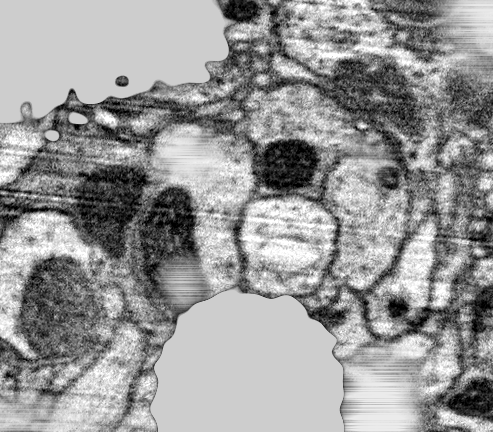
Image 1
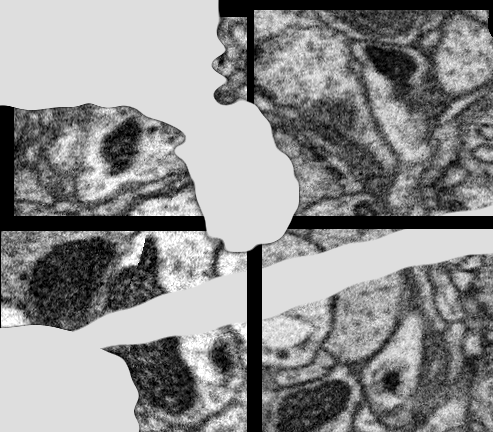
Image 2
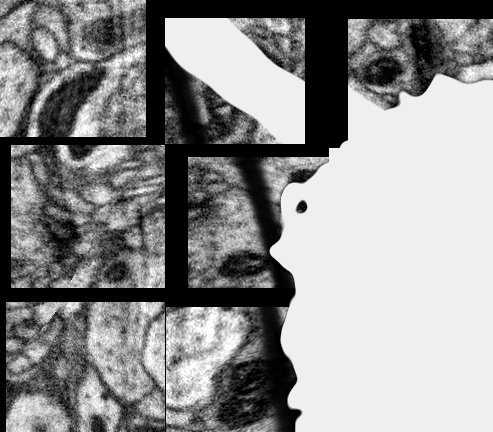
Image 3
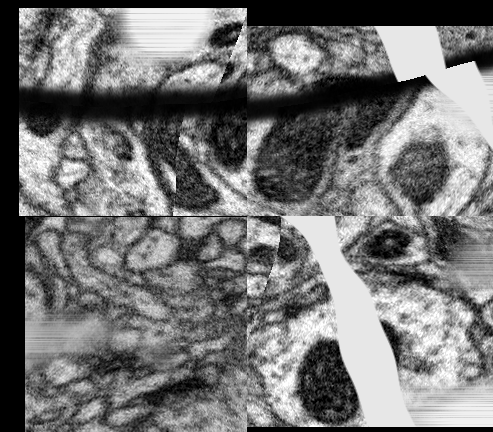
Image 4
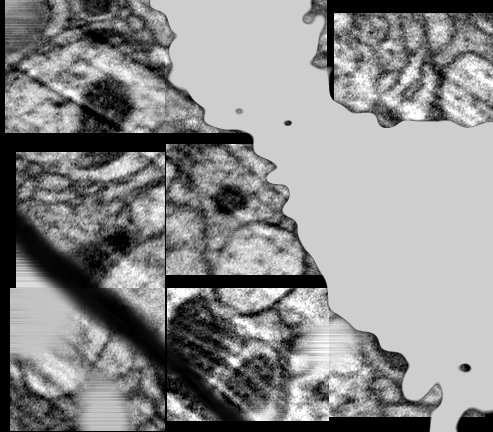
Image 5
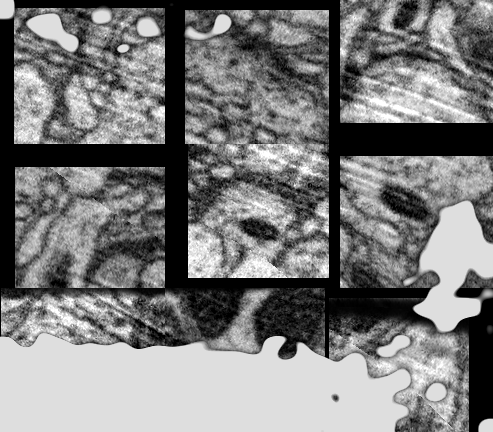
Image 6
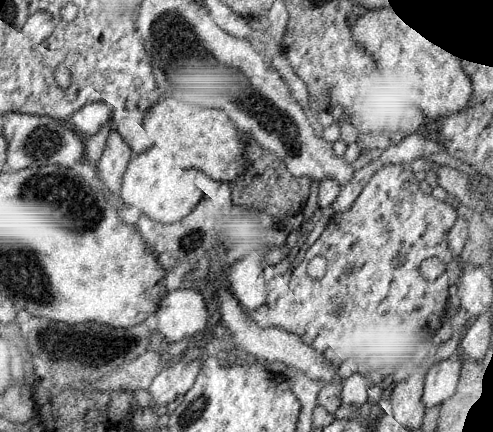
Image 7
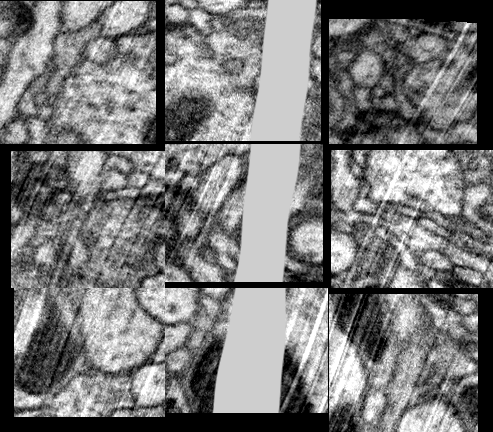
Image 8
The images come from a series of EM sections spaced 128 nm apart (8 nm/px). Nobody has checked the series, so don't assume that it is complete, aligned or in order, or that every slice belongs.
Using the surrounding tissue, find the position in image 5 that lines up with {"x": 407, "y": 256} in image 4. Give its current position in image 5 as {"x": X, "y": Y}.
{"x": 79, "y": 15}

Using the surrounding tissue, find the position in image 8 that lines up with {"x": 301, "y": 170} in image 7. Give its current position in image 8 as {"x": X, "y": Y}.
{"x": 94, "y": 221}

